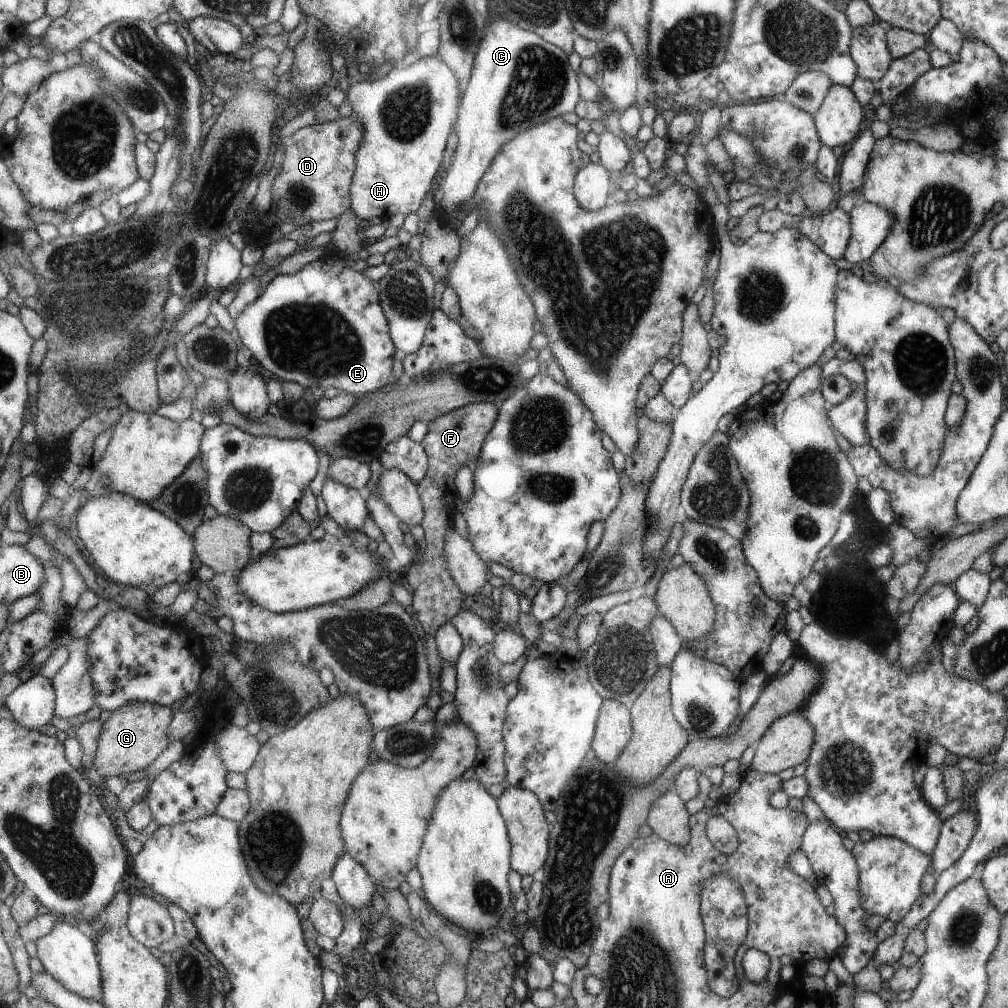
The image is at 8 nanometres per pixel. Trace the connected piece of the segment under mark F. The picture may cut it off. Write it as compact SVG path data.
M483 401L452 410L451 413L437 417L429 422L430 431L424 438L423 446L430 458L428 473L418 484L426 515L422 522L425 543L421 558L408 569L407 579L413 590L413 612L418 622L423 624L429 636L436 636L437 631L461 612L465 593L453 578L450 564L444 556L446 539L453 529L455 500L460 494L456 485L456 476L465 465L473 465L472 458L480 456L488 434L492 432L500 407L494 402Z

